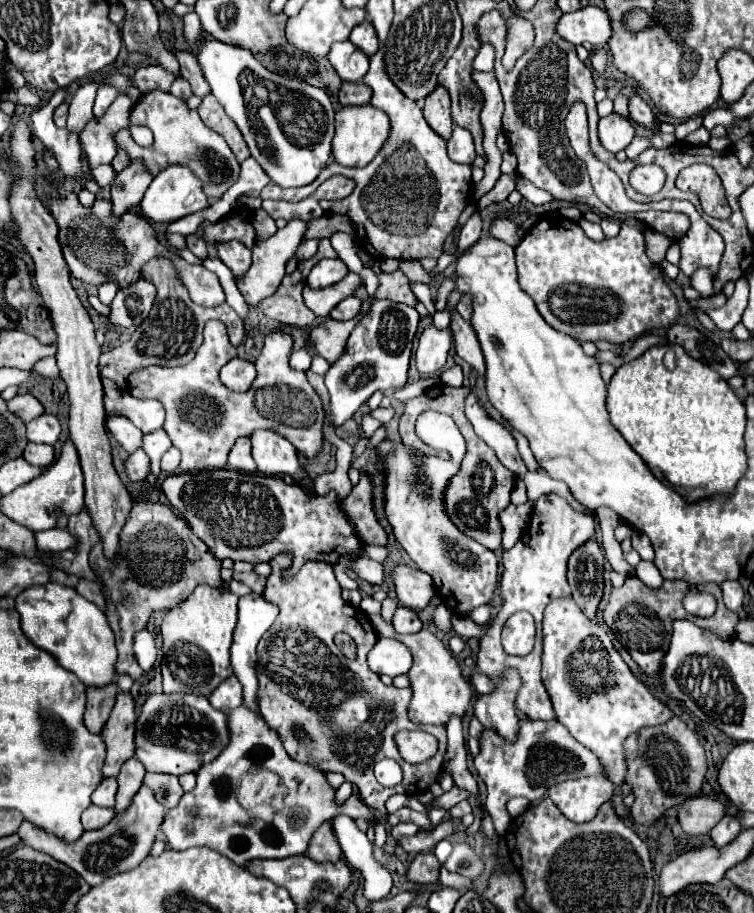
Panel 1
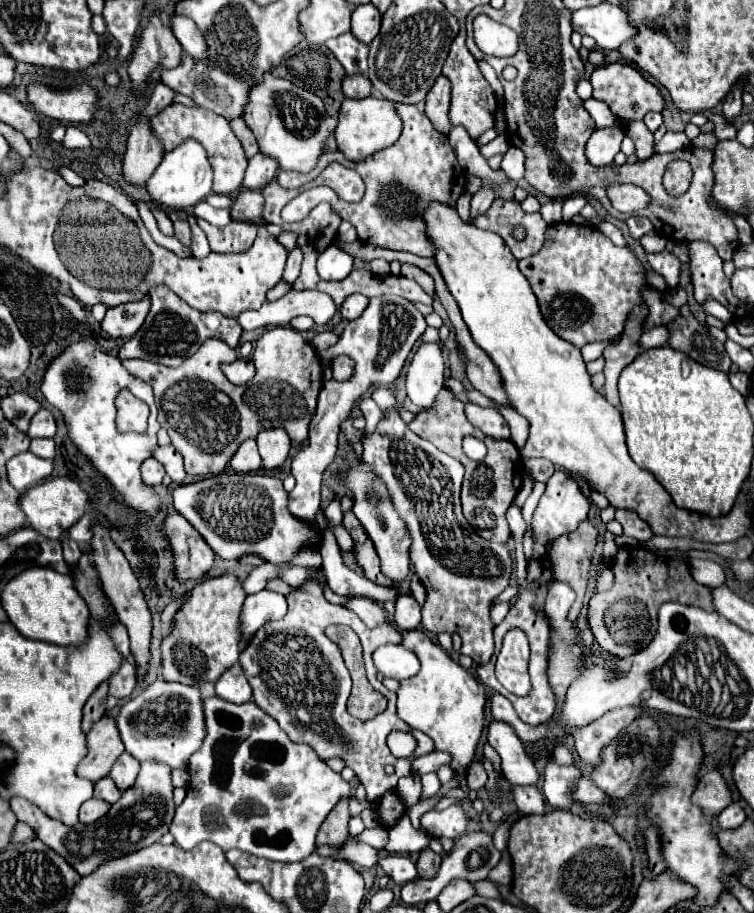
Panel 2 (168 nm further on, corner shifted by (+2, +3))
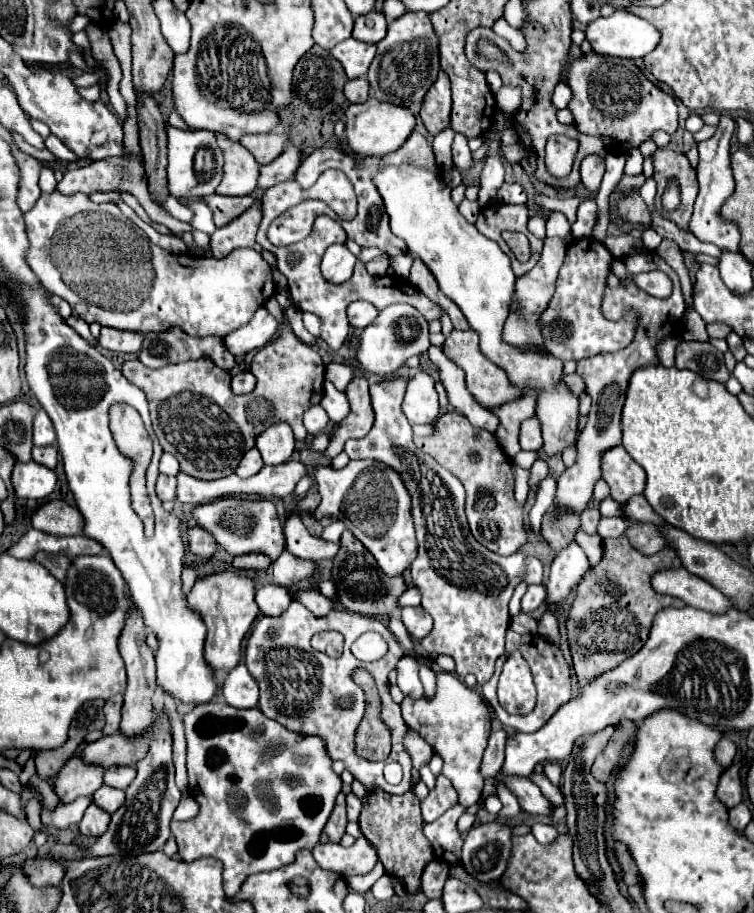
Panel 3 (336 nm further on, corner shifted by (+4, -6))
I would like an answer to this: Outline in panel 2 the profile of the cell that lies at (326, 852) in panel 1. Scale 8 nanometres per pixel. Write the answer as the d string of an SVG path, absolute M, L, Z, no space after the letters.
M341 799L335 809L327 815L327 819L323 821L319 833L317 833L317 843L323 845L343 845L343 841L347 841L349 837L349 799Z

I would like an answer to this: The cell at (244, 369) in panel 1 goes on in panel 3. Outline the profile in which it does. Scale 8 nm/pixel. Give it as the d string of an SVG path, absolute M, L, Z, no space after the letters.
M249 370L239 372L237 376L233 376L231 380L231 390L235 394L249 394L255 388L255 376Z

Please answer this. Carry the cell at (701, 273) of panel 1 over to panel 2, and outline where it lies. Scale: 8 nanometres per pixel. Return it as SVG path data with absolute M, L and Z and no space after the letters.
M707 301L707 305L703 305L703 311L709 313L709 315L713 315L713 317L717 317L717 319L723 319L727 325L735 321L733 313L727 307L723 307L723 305L715 303L715 301Z

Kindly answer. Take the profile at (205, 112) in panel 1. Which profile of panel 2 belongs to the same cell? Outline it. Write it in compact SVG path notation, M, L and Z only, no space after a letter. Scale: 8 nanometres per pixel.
M243 119L231 121L231 129L233 129L233 133L239 137L239 141L243 143L243 149L245 149L245 153L247 153L249 159L259 153L259 145L257 145L257 141L255 141L255 135L251 133L251 129L245 125Z

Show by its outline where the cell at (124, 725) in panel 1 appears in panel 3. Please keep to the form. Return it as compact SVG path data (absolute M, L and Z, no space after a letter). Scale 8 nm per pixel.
M81 754L73 756L57 774L55 792L63 802L73 802L77 796L91 796L103 784L101 766L85 766Z

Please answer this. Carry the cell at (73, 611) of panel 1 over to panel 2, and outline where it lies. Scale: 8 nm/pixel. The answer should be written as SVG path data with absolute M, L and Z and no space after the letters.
M29 567L15 575L1 593L1 605L15 625L15 629L27 639L39 639L57 645L81 645L87 639L89 609L73 587L69 575L61 575L49 567Z

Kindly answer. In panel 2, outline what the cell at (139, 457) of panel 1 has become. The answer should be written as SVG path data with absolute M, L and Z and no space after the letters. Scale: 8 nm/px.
M151 459L151 461L145 461L143 463L141 475L143 475L143 481L153 487L153 485L161 485L163 483L165 469L163 469L163 465L157 459Z

